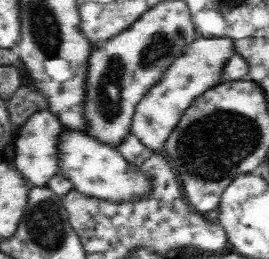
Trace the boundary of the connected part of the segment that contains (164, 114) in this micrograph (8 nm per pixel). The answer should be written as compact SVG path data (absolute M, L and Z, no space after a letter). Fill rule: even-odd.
M198 34L196 40L182 50L182 55L172 62L160 80L136 104L131 132L144 146L163 151L166 138L182 118L184 110L196 100L196 97L222 82L224 65L227 65L226 62L236 55L234 44L234 39L227 36L204 38Z

